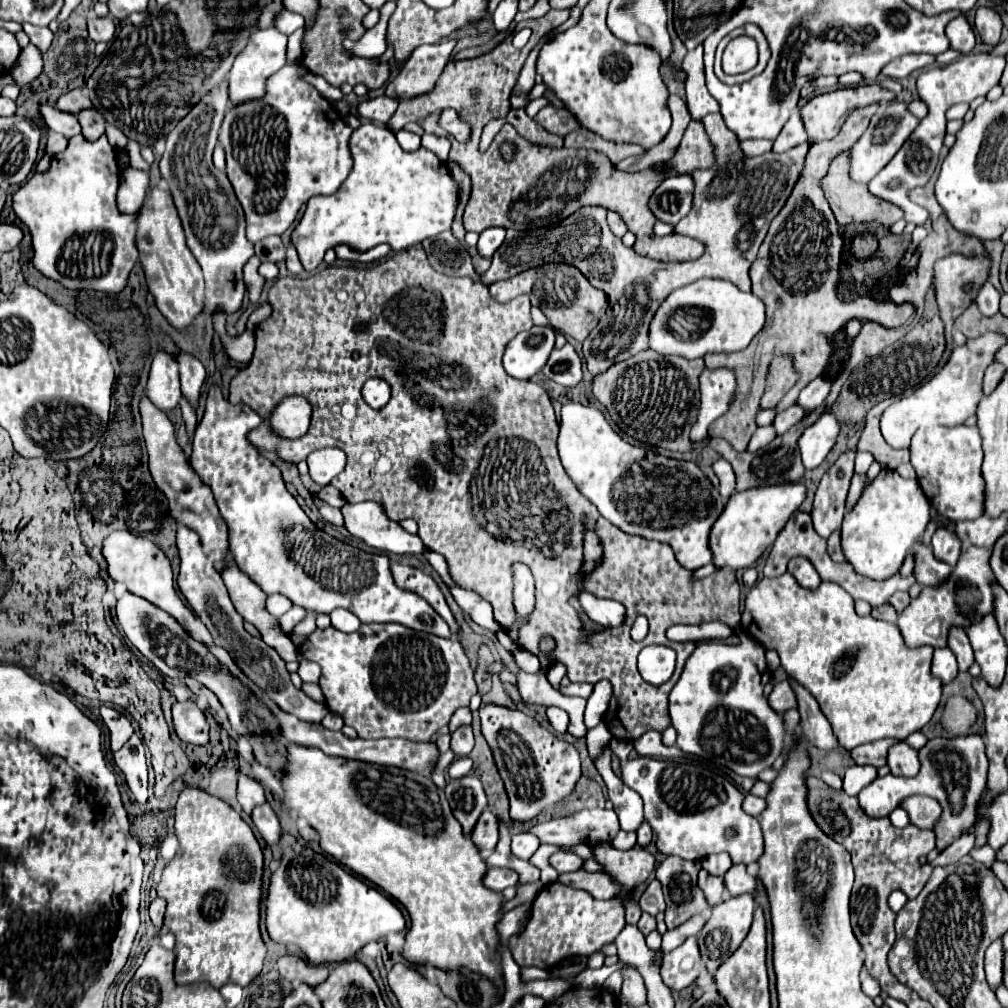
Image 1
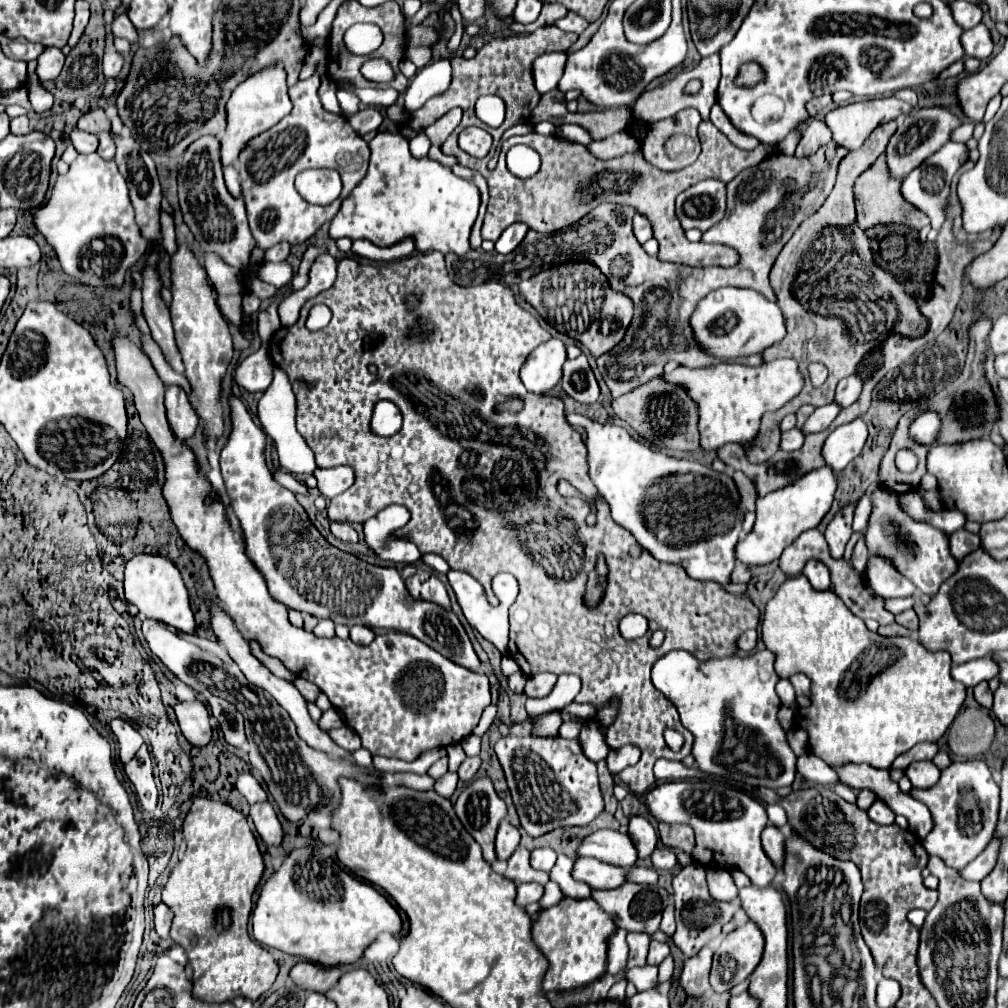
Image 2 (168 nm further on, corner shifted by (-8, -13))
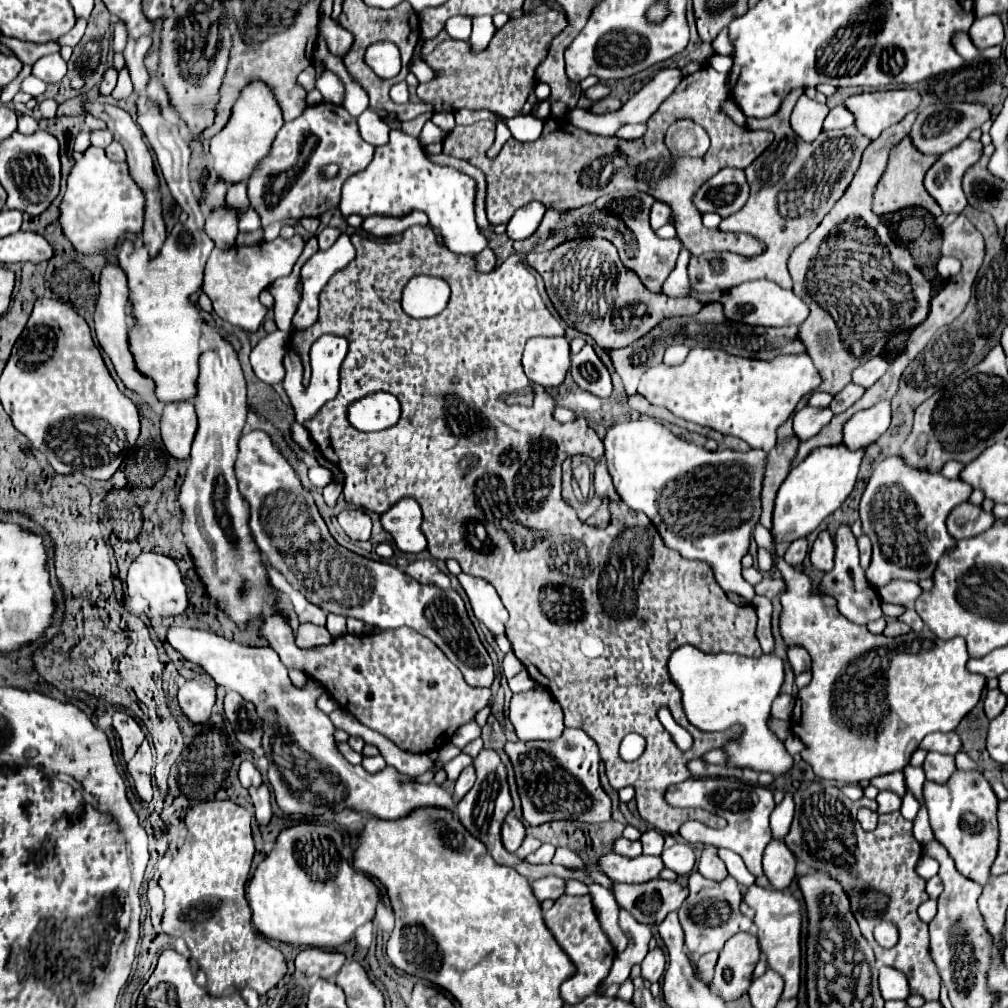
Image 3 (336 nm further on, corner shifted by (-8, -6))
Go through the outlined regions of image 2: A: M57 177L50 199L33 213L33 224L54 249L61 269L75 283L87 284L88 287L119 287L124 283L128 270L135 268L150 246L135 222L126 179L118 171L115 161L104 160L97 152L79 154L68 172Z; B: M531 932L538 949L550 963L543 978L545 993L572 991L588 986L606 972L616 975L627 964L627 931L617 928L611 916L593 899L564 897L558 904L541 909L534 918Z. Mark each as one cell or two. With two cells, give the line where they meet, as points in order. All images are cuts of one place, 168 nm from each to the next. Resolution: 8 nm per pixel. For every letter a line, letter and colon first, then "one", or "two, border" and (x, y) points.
A: one
B: two, border (617, 928), (607, 940), (607, 971)

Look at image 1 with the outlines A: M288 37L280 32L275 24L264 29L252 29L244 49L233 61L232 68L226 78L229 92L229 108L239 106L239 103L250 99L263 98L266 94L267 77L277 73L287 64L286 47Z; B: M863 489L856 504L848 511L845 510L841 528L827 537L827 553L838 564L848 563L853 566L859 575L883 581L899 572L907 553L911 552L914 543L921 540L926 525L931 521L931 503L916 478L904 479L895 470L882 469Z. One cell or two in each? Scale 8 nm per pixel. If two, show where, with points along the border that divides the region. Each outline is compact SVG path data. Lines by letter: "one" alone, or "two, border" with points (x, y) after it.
A: one
B: two, border (839, 530), (840, 548), (846, 562)

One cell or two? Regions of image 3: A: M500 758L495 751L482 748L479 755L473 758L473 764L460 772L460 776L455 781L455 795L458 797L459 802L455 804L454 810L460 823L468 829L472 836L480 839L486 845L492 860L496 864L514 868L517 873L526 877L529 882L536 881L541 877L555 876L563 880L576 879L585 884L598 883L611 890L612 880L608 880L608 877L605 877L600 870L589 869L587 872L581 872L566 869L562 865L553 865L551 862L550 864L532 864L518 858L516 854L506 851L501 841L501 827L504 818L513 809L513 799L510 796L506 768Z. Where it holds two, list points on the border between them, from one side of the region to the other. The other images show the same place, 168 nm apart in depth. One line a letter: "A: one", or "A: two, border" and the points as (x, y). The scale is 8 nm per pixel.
A: two, border (473, 764), (476, 775), (475, 781), (459, 800)

